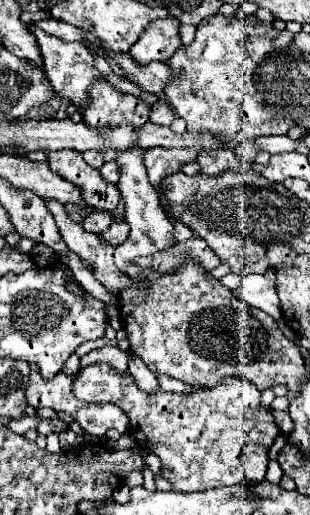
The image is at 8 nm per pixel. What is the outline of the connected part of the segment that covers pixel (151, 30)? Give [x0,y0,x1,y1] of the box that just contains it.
[130,19,182,65]

